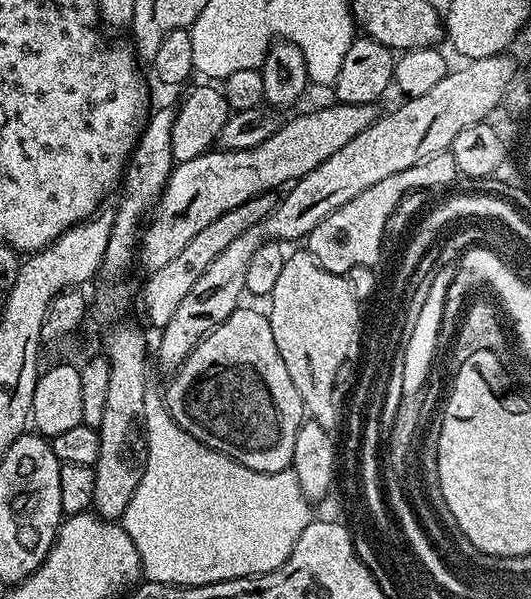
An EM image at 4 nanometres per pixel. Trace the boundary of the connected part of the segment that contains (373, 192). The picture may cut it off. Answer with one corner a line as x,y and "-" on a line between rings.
450,150
441,151
409,169
401,169
401,173
392,173
390,177
377,181
377,185
369,185
365,193
357,193
357,197
341,205
341,209
329,213
329,217
325,217
325,221
317,224
307,236
306,250
334,275
346,275
355,265
374,268
383,251
383,234
387,231
387,222
398,209
399,202
418,187
443,187
457,179
458,175
459,170

